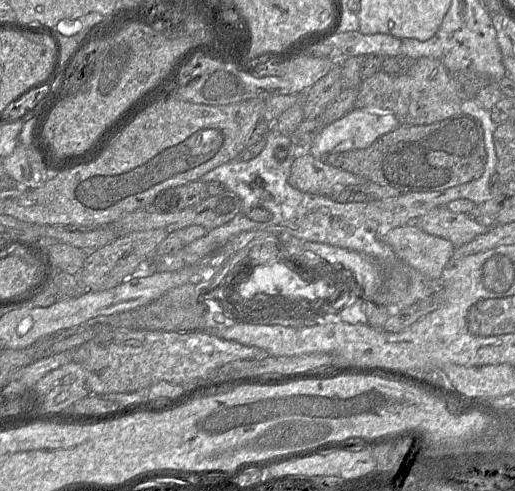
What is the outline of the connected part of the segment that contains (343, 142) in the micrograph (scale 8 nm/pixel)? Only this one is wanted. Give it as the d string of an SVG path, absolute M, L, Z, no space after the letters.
M354 108L343 117L326 125L309 147L317 159L324 160L330 153L369 147L376 139L399 127L399 121L391 111L379 108Z

